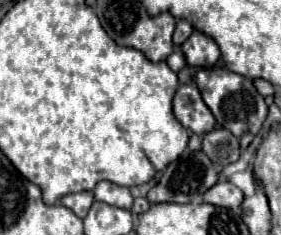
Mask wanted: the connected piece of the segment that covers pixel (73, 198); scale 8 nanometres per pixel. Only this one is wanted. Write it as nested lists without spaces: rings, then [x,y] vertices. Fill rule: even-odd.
[[[81,191],[81,193],[71,193],[71,195],[65,195],[65,197],[61,199],[61,203],[63,203],[65,207],[73,209],[73,211],[75,211],[75,215],[83,219],[83,217],[87,215],[89,207],[93,205],[93,193],[91,193],[91,191]]]

